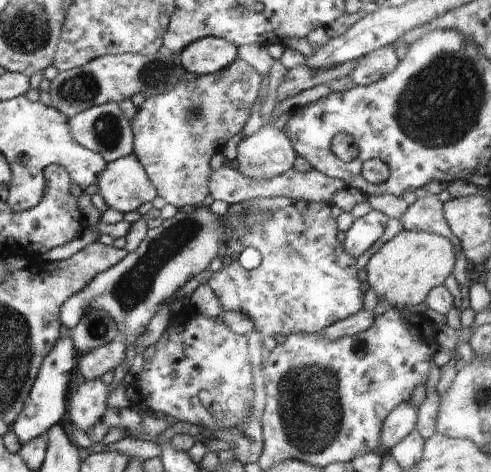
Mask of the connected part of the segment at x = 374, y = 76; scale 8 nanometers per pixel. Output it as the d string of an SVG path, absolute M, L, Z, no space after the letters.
M386 45L361 57L351 77L356 85L366 86L394 72L398 63L394 48Z

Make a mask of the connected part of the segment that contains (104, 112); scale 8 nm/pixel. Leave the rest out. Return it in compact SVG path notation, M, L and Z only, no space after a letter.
M110 101L103 105L93 105L68 120L71 136L76 142L79 142L81 147L101 154L107 163L133 153L133 130L118 103Z

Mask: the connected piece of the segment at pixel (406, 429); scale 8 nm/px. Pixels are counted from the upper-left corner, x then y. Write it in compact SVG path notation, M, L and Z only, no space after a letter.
M410 401L391 410L382 425L379 446L386 452L380 456L390 454L390 450L415 429L417 411L418 409L414 408Z

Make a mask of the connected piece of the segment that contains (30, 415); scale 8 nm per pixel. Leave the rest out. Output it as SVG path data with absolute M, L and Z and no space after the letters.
M60 337L52 347L52 350L44 357L39 368L36 380L29 392L29 397L20 411L19 417L11 424L10 429L18 437L19 443L25 445L33 438L47 434L52 426L64 423L67 419L68 386L70 386L70 374L77 368L78 351L75 349L73 338Z

